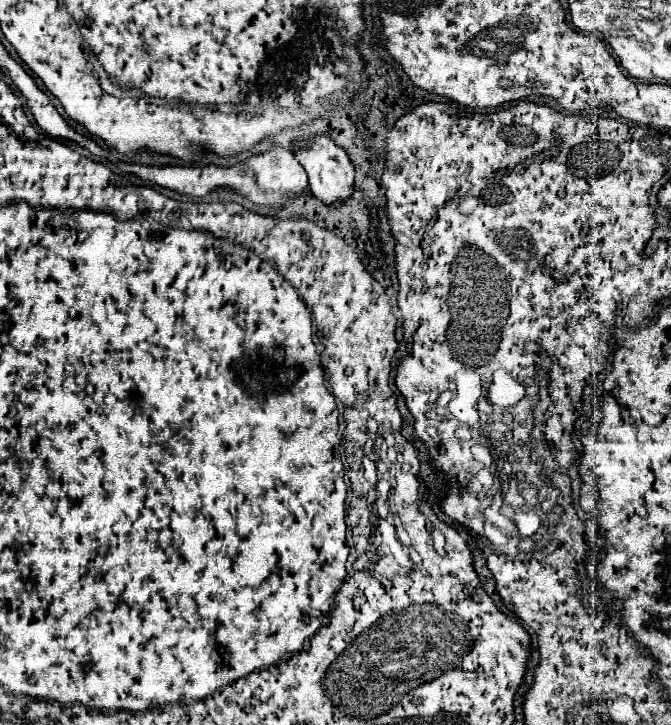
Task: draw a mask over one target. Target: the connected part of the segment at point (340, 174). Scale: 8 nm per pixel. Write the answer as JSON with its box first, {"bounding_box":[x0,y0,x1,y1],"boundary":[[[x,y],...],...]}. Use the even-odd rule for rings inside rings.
{"bounding_box":[296,135,354,207],"boundary":[[[320,135],[320,137],[314,139],[314,145],[310,149],[296,151],[296,159],[306,169],[308,179],[310,179],[312,195],[318,201],[332,207],[332,205],[344,203],[352,197],[352,193],[354,193],[354,165],[348,159],[348,155],[344,153],[344,149],[340,149],[338,145],[332,143],[330,135]]]}

